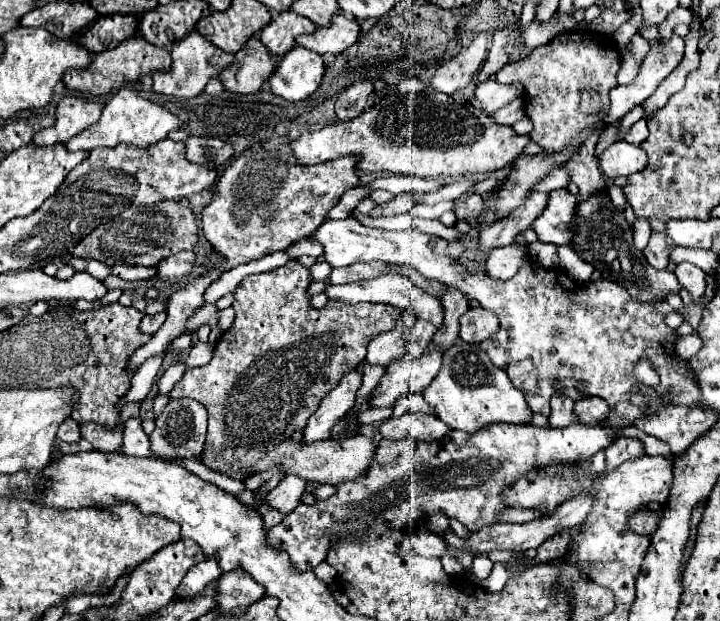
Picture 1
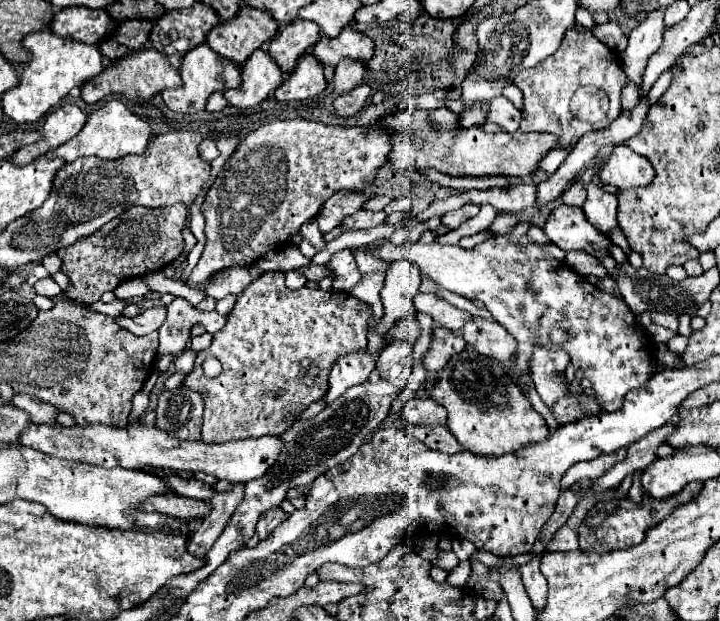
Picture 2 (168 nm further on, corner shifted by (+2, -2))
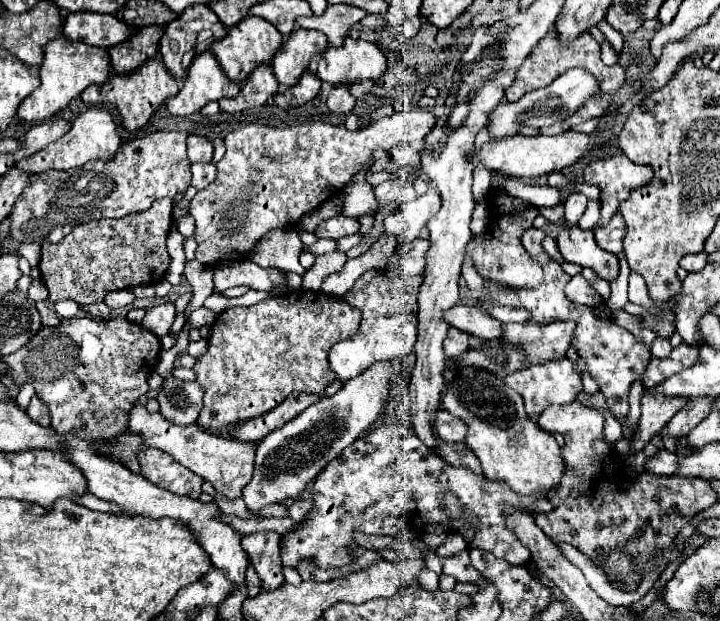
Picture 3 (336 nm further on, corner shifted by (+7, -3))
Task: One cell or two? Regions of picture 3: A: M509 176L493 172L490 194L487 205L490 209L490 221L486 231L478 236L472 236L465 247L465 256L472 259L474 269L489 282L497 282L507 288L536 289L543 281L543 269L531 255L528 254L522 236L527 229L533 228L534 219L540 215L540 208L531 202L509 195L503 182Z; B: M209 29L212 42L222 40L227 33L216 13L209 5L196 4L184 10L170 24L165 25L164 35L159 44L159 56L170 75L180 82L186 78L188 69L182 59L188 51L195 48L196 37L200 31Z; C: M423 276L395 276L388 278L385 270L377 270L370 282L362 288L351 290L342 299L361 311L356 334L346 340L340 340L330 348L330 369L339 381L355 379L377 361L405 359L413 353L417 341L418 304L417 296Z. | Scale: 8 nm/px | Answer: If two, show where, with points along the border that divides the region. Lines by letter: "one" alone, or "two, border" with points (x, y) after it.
A: one
B: one
C: one

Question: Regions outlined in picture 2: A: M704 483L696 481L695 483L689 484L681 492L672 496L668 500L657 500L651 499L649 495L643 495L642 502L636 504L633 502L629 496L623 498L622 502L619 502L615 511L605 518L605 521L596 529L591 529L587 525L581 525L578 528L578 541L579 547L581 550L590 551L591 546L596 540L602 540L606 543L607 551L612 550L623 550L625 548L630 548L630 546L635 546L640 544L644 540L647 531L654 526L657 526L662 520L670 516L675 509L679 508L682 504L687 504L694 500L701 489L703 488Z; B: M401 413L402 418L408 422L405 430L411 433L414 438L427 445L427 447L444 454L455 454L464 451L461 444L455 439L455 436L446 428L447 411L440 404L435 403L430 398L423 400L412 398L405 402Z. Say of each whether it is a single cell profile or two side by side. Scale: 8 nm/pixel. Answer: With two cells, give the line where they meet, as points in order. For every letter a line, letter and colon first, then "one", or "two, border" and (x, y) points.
A: one
B: two, border (408, 425), (411, 423), (445, 425)

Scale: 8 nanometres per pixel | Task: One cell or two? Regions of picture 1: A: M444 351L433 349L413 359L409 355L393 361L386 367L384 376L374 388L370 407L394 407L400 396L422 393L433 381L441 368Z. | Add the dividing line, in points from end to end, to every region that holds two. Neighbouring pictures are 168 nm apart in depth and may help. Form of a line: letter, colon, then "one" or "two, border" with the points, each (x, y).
A: one

